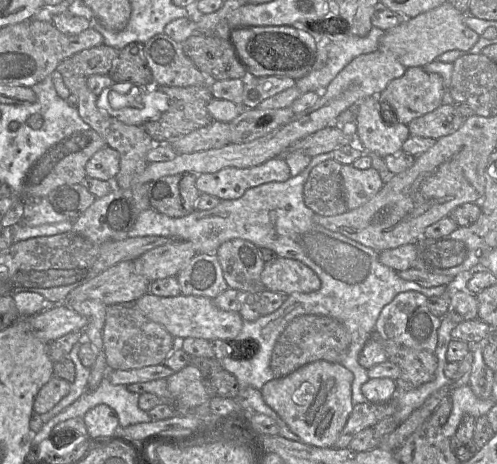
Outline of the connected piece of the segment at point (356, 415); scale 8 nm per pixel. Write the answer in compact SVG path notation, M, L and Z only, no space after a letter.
M393 397L386 402L366 402L355 404L345 426L337 438L334 448L348 448L353 437L365 428L372 428L385 417L394 415L396 399Z

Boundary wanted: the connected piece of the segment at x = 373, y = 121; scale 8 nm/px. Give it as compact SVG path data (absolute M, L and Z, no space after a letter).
M371 96L359 101L356 105L356 136L364 151L385 157L402 151L403 143L410 136L408 126L404 124L387 124L380 113L379 97Z

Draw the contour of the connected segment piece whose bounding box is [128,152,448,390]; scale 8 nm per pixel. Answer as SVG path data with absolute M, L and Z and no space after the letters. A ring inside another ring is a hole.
M332 152L316 155L297 176L284 182L269 182L250 188L240 198L221 200L209 210L195 210L186 216L170 217L152 208L145 209L128 232L128 237L164 236L188 241L196 253L215 253L226 241L244 239L258 248L273 250L278 257L299 260L319 276L319 290L292 293L275 312L261 315L255 321L244 321L236 338L239 346L246 344L243 346L246 349L237 354L243 360L228 356L219 360L222 367L237 378L240 388L261 390L265 383L275 379L270 367L274 345L287 324L297 316L315 314L335 318L348 330L350 342L353 340L364 346L375 331L383 307L400 292L416 291L431 298L448 291L447 286L423 287L402 279L395 270L381 263L379 252L341 233L330 231L315 221L316 213L304 202L304 184L316 165L332 158ZM247 350L251 351L250 355L247 355Z

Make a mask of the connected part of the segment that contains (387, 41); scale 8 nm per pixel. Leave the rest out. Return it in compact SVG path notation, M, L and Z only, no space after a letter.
M447 1L413 18L405 18L399 25L385 31L378 50L391 53L406 68L424 67L450 50L468 50L476 44L479 36L466 25L465 15Z

